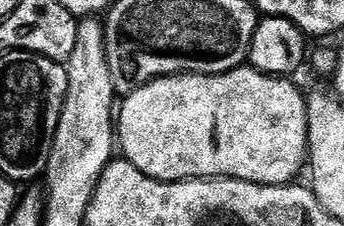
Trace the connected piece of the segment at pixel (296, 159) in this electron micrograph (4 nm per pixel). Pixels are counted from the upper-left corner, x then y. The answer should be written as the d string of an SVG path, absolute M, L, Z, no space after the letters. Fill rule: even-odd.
M240 67L222 73L221 75L197 75L196 73L182 73L176 77L159 77L149 81L137 91L126 94L117 109L117 145L122 156L137 171L149 175L158 181L194 181L209 177L232 177L249 183L262 185L289 185L296 180L299 172L304 172L309 161L307 148L307 98L304 90L299 90L294 85L294 80L285 77L271 77L268 73L261 73L250 67Z

